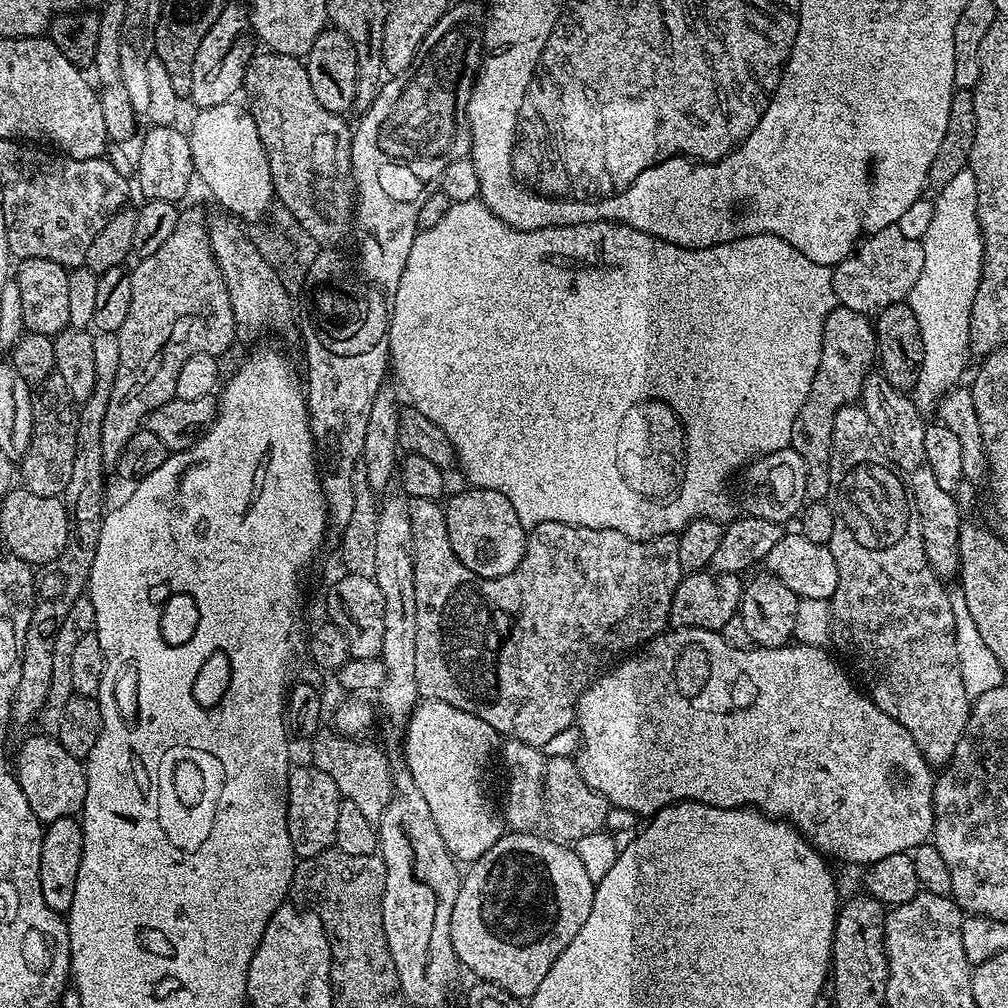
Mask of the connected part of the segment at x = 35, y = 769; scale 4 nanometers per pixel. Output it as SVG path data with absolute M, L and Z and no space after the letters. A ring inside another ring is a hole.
M48 734L32 736L14 756L16 781L22 786L22 794L26 794L26 802L30 802L30 810L45 825L58 818L76 816L86 802L85 765L78 758L66 754L60 741Z

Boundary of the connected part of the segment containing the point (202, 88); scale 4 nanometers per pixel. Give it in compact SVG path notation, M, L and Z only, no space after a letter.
M229 3L218 14L218 19L214 21L214 26L210 26L210 31L206 33L206 38L198 46L198 55L194 58L194 74L190 78L190 100L196 103L197 109L209 108L210 106L222 106L233 99L232 96L244 87L244 75L248 69L248 64L254 55L254 33L252 31L252 17L247 7Z

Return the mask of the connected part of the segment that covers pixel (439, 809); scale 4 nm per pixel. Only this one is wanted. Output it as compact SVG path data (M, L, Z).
M421 699L402 737L403 767L408 768L415 785L426 798L449 853L457 862L482 858L482 854L486 854L502 835L501 813L484 793L484 771L494 760L498 734L482 722L482 718L474 718L474 714L466 714L466 710L458 710L446 702Z

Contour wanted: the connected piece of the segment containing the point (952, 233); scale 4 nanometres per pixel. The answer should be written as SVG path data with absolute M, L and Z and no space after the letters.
M971 168L958 170L935 193L933 217L922 243L922 274L918 274L906 303L918 318L924 351L914 400L920 406L932 406L959 381L956 379L963 374L970 357L970 310L984 265L984 239L976 213L976 183Z

